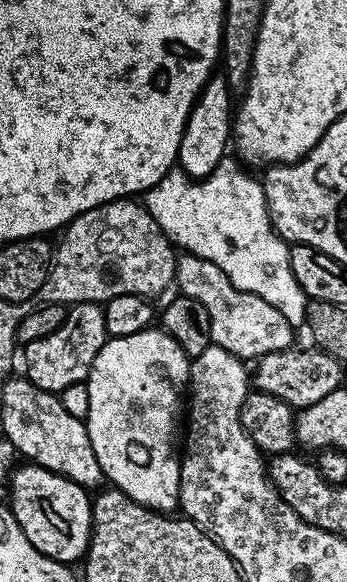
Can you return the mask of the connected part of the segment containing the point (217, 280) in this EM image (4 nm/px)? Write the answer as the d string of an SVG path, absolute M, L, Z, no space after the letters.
M190 254L180 255L175 262L174 283L177 288L179 284L178 291L182 295L201 302L201 306L205 306L209 312L211 343L214 347L229 350L229 354L238 356L244 362L292 347L292 321L283 317L282 310L274 308L270 299L257 298L257 294L237 290L227 275L213 266L213 262Z

